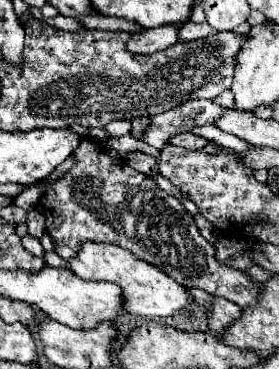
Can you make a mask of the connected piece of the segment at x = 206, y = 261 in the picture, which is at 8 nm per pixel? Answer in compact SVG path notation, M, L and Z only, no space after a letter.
M81 138L73 156L75 156L77 164L69 172L65 172L65 176L61 176L59 180L47 182L43 196L37 202L39 210L47 216L45 218L45 234L49 234L55 240L55 252L61 258L71 260L77 254L77 248L83 240L109 242L109 244L117 244L117 246L133 252L139 260L145 260L151 266L159 268L161 272L171 276L181 286L201 288L207 294L227 298L243 308L257 304L259 284L251 282L243 272L221 264L215 258L215 248L199 234L199 228L195 226L193 216L179 204L177 198L159 190L151 176L145 176L145 174L133 170L125 160L117 160L117 158L109 156L105 144L97 144L87 138Z

